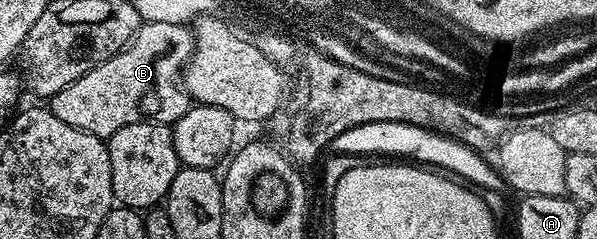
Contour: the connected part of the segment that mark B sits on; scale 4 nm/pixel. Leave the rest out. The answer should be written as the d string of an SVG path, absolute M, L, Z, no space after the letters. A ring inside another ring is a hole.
M143 23L121 52L49 97L48 107L60 122L103 138L141 120L172 126L192 106L184 87L184 69L193 52L194 38L186 24Z

